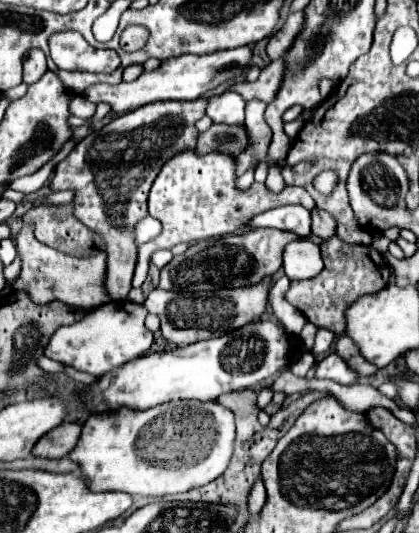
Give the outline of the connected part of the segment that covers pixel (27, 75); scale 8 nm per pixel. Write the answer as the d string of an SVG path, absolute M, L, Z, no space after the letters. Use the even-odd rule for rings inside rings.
M32 50L24 62L24 82L26 84L34 84L36 80L40 80L46 72L46 58L42 50Z

